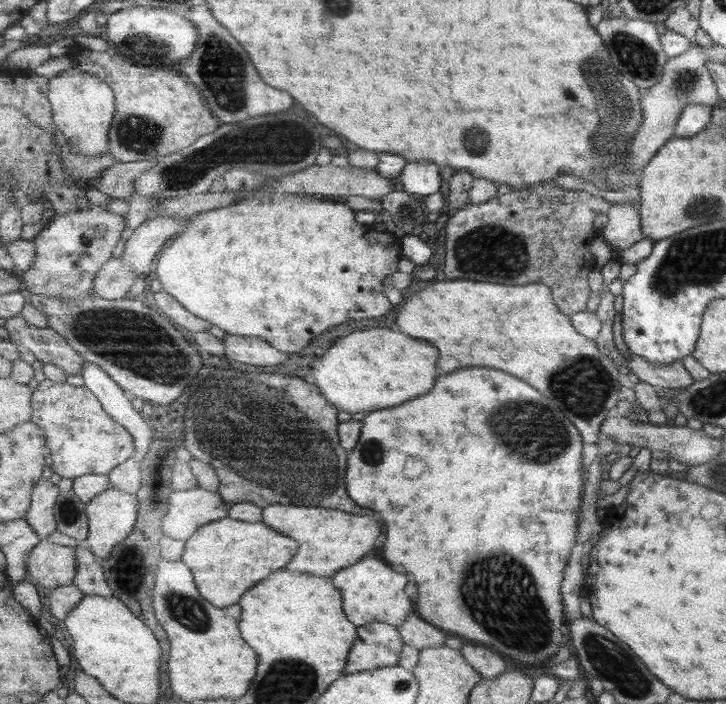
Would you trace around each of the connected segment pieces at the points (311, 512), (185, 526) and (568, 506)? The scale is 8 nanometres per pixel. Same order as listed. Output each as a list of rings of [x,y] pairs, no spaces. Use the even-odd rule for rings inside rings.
[[[271,505],[264,509],[263,522],[299,542],[296,557],[286,566],[295,574],[303,572],[323,577],[335,576],[338,570],[353,566],[361,558],[369,556],[375,550],[377,538],[381,536],[381,528],[373,518],[347,514],[325,506]]]
[[[201,486],[174,490],[169,512],[164,518],[164,534],[175,540],[189,540],[203,525],[221,520],[228,513],[219,492]]]
[[[467,368],[467,370],[457,370],[453,374],[441,376],[439,382],[435,384],[435,390],[431,390],[431,394],[405,402],[397,408],[377,410],[365,418],[363,442],[359,442],[359,446],[353,450],[353,454],[349,456],[348,460],[349,494],[351,494],[351,498],[355,498],[355,502],[359,502],[359,506],[373,508],[385,518],[389,530],[387,530],[387,544],[383,548],[383,556],[393,564],[407,566],[407,570],[413,574],[415,582],[419,584],[419,594],[421,594],[416,610],[419,608],[417,614],[423,620],[440,627],[449,635],[483,642],[489,648],[501,652],[501,654],[507,654],[513,660],[519,660],[525,664],[545,662],[556,656],[555,654],[565,647],[563,643],[565,640],[565,634],[563,634],[565,616],[563,614],[565,612],[563,612],[564,598],[561,587],[565,580],[569,559],[572,557],[571,546],[573,544],[577,546],[575,534],[577,534],[577,518],[580,517],[581,439],[578,429],[571,419],[567,418],[549,398],[545,398],[539,390],[535,390],[531,384],[515,378],[513,374],[507,374],[503,370],[493,370],[493,368]],[[409,456],[417,456],[427,462],[427,472],[423,472],[419,478],[413,478],[413,480],[405,478],[405,474],[403,474],[405,462],[409,460]]]

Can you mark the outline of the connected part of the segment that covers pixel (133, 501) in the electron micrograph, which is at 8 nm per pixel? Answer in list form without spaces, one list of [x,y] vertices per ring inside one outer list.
[[[113,484],[107,490],[95,496],[86,506],[89,532],[84,543],[95,553],[99,562],[109,558],[119,542],[129,540],[129,536],[138,522],[138,508],[139,503],[136,495],[119,490]]]

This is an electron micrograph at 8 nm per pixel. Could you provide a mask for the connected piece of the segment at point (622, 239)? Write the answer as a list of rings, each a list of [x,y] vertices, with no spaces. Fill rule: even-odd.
[[[611,203],[610,208],[607,209],[606,217],[608,218],[607,223],[599,230],[599,234],[605,239],[605,242],[615,250],[616,257],[614,257],[614,259],[617,259],[618,254],[622,250],[629,248],[629,246],[643,237],[639,226],[638,211],[633,209],[631,205],[628,205],[628,203]]]

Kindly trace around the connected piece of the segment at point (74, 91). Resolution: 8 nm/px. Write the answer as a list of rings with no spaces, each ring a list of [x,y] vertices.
[[[70,67],[61,71],[55,78],[50,79],[50,101],[54,110],[54,122],[57,130],[63,134],[74,154],[85,157],[97,157],[110,153],[110,130],[115,118],[115,92],[102,78],[94,77],[91,73]]]

